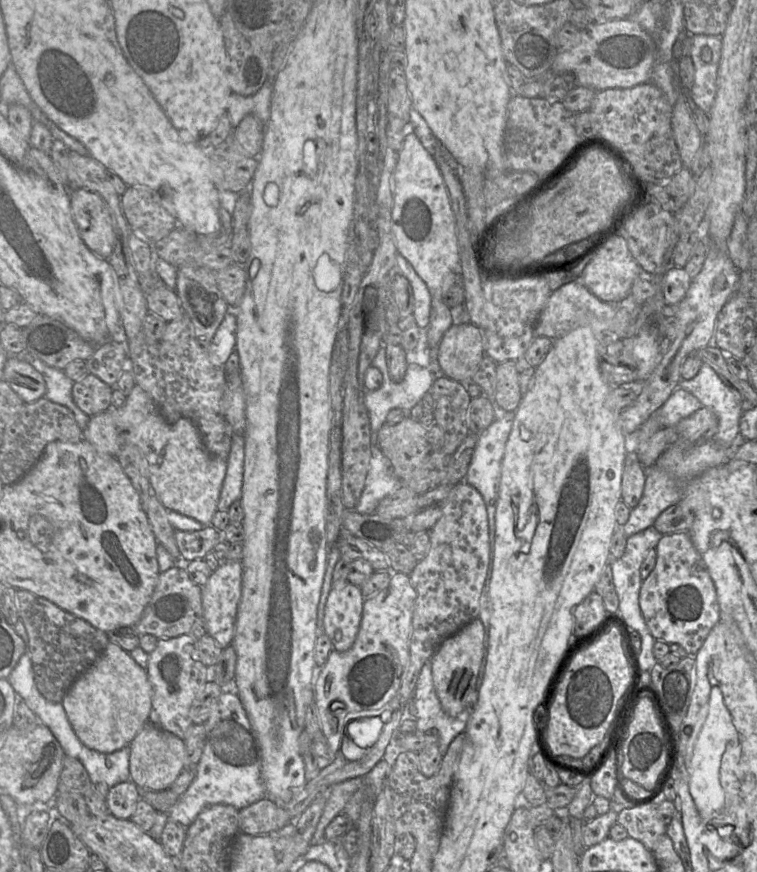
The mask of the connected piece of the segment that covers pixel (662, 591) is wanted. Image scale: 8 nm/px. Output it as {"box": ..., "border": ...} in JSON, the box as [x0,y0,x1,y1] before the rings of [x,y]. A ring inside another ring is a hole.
{"box":[640,532,720,656],"border":[[[688,532],[663,535],[656,552],[656,565],[640,588],[643,618],[655,640],[677,643],[688,655],[695,656],[720,620],[715,584]]]}

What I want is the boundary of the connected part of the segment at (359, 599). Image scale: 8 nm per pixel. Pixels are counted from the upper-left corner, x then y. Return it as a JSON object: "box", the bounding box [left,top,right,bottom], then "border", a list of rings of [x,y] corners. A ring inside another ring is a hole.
{"box":[324,581,364,652],"border":[[[348,581],[333,585],[324,609],[324,631],[332,642],[333,650],[345,652],[353,646],[360,630],[364,601],[359,586]]]}

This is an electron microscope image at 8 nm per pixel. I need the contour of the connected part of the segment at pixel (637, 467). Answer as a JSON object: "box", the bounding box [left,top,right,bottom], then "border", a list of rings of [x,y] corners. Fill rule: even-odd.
{"box":[621,451,646,508],"border":[[[628,451],[623,467],[621,499],[630,508],[635,508],[644,491],[646,469],[634,451]]]}

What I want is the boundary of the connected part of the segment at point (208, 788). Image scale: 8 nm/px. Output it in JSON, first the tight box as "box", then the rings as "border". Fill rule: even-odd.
{"box":[147,689,267,841],"border":[[[223,689],[217,704],[204,722],[204,726],[206,733],[205,745],[201,758],[195,767],[195,778],[168,813],[158,812],[154,825],[147,832],[155,840],[160,841],[168,818],[188,827],[193,823],[198,814],[209,805],[228,804],[237,810],[241,810],[267,796],[261,775],[261,747],[259,738],[235,689]]]}

